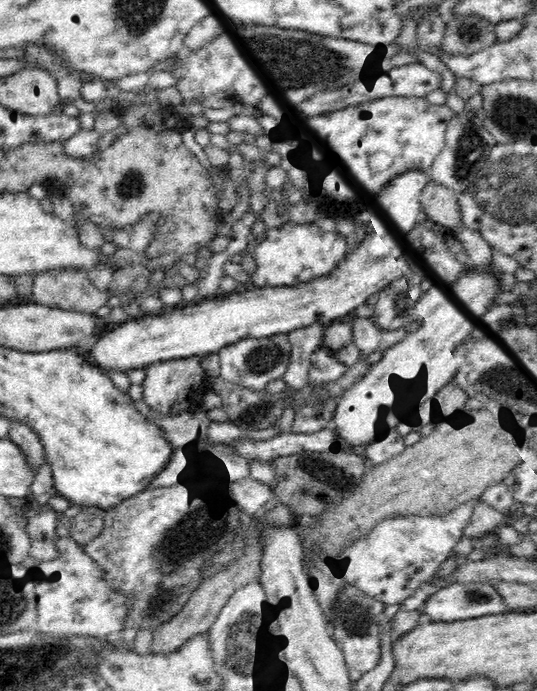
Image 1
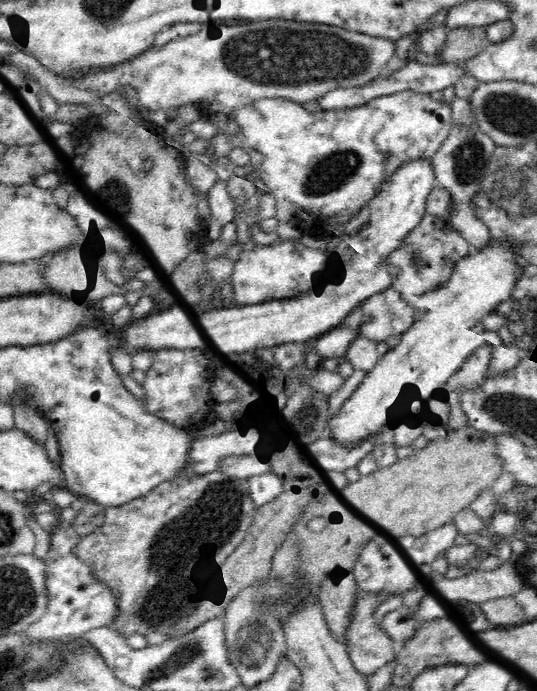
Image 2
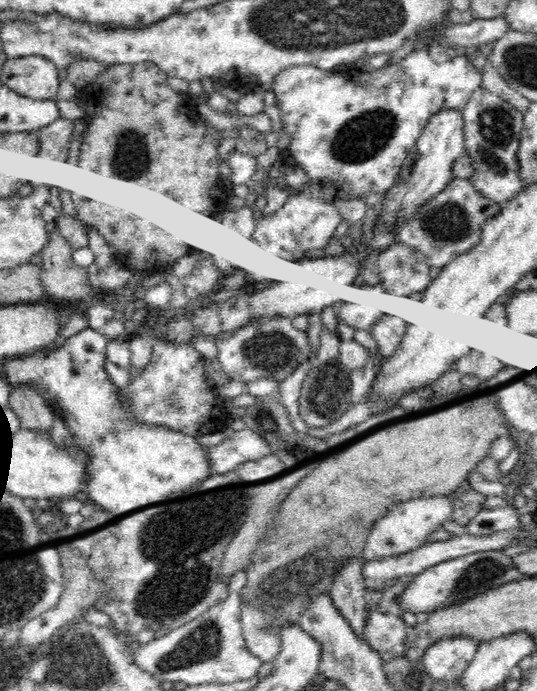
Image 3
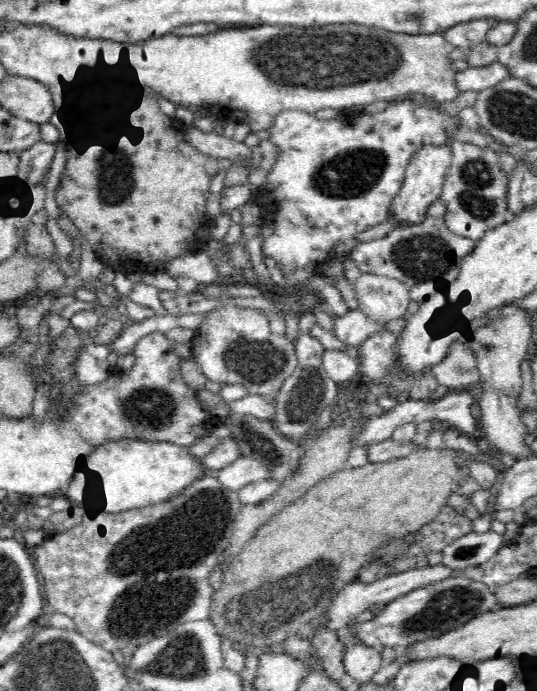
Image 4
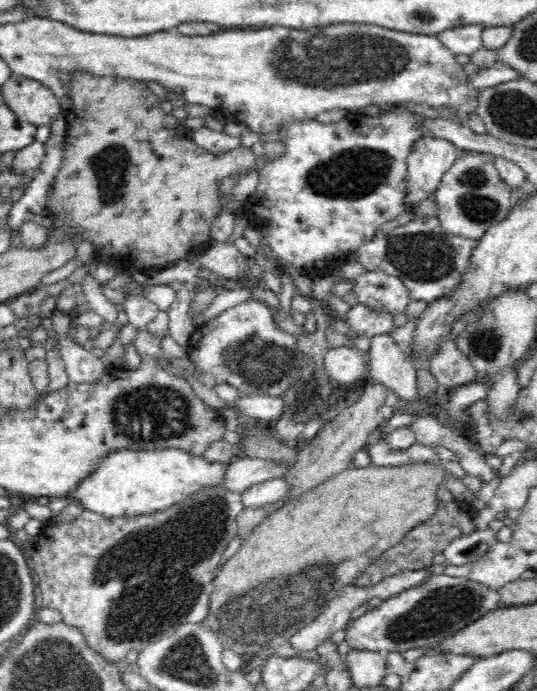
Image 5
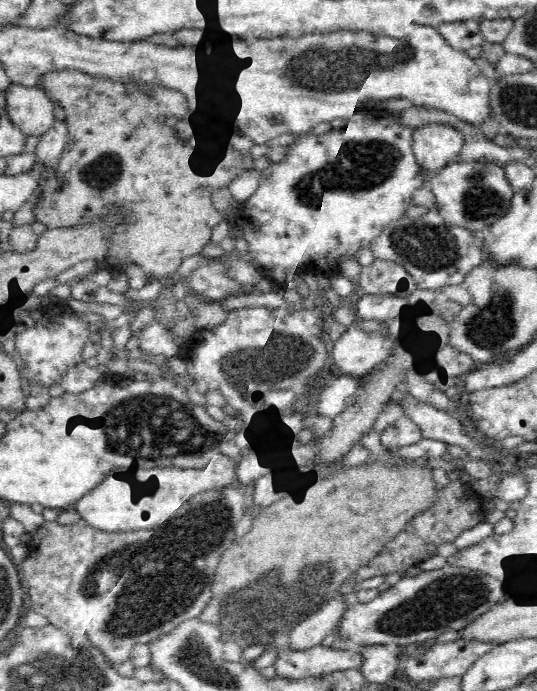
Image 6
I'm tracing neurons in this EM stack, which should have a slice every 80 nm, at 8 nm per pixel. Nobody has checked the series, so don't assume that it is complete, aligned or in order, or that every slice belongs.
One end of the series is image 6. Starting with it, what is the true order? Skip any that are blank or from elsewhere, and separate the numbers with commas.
6, 5, 4, 3, 2, 1

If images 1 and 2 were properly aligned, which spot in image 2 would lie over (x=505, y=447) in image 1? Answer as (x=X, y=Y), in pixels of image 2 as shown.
(x=492, y=461)

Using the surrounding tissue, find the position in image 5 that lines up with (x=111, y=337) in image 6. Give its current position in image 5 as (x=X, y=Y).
(x=116, y=328)

